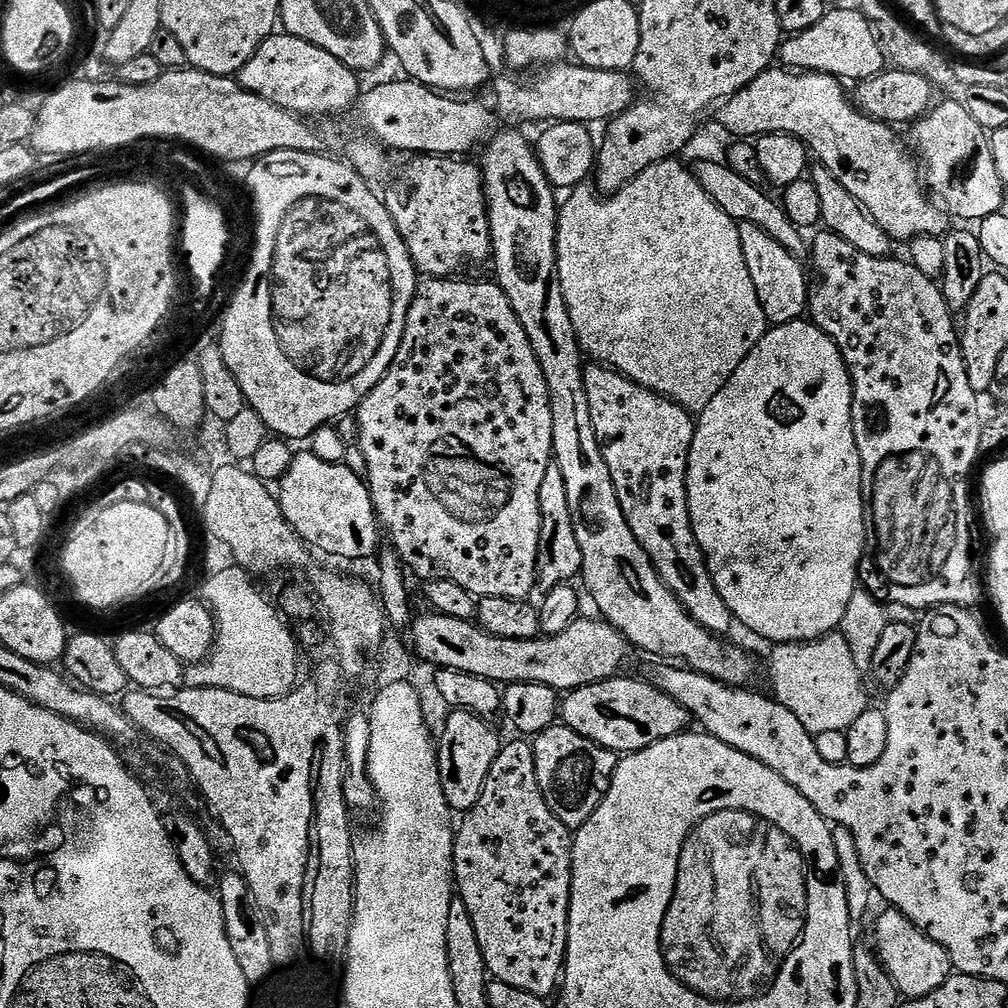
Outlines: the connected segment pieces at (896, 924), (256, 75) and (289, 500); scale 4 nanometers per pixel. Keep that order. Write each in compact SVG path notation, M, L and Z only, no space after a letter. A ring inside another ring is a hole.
M884 910L884 913L876 920L876 944L874 951L880 965L890 974L897 993L904 998L925 996L942 986L949 976L953 975L954 969L946 950L938 946L910 918L895 910Z
M273 34L267 36L254 50L250 62L242 66L238 73L238 83L240 87L248 92L253 92L255 96L266 98L266 102L274 102L274 106L282 106L282 110L290 110L298 116L305 118L336 118L339 112L344 112L348 107L355 105L362 95L360 88L361 77L347 68L334 54L326 54L322 46L314 46L302 38L294 38L287 34Z
M310 450L297 453L278 482L276 494L283 516L311 549L344 560L360 560L377 553L380 524L368 485L347 463L322 462Z

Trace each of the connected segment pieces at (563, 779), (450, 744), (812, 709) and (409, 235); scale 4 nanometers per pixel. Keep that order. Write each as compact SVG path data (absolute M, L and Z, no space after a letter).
M553 726L541 732L535 737L532 749L534 750L534 766L538 774L538 786L546 798L546 806L550 806L550 810L569 830L580 828L588 821L590 814L598 810L606 790L610 790L612 775L618 763L617 753L598 746L590 738L563 726Z
M455 710L447 714L448 721L445 722L444 729L438 732L436 761L440 767L442 794L446 794L446 802L452 807L453 813L463 814L475 806L478 798L482 798L486 774L490 774L490 766L494 766L494 758L498 758L502 739L483 716Z
M839 631L829 632L827 636L819 636L817 640L803 640L801 644L778 644L771 649L768 656L768 684L771 695L779 704L786 706L802 726L811 732L813 737L826 730L842 730L847 732L854 721L870 706L868 694L864 690L862 669L854 662L854 654L850 654L850 646Z
M417 155L404 168L400 180L396 180L385 192L382 199L394 226L406 242L406 250L417 269L428 278L452 278L459 268L467 264L480 264L492 254L490 222L488 221L488 200L484 197L484 174L479 163L471 164L468 158L454 156Z

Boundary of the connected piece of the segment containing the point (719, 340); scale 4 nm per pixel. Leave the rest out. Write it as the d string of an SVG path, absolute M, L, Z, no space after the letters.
M679 159L663 160L650 166L642 174L630 181L620 192L613 192L605 198L591 183L580 184L567 193L568 201L561 203L556 218L556 273L562 286L562 298L566 298L566 306L570 310L570 322L574 322L574 334L578 338L581 349L593 361L599 362L628 377L643 388L665 396L675 404L680 404L687 412L699 414L706 406L710 406L710 398L726 386L726 382L738 370L738 366L754 350L757 342L764 337L770 325L762 310L762 302L758 302L758 290L754 290L754 282L750 278L750 270L746 270L746 258L742 254L742 238L740 224L730 218L713 202L710 194L702 190L696 180L695 171Z

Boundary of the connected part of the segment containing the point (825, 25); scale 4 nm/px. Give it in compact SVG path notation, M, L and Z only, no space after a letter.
M852 6L825 11L814 26L789 35L781 43L778 56L789 69L830 74L844 82L869 80L886 68L885 54L873 23Z

